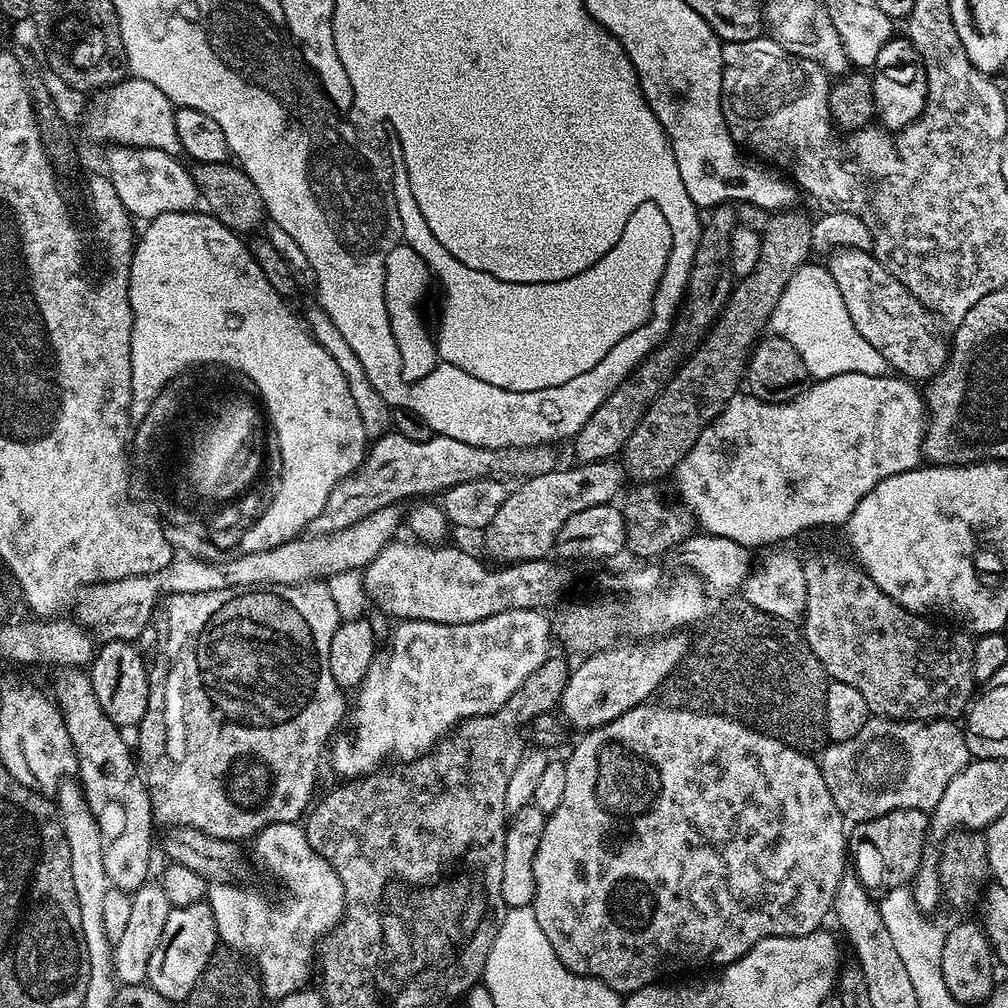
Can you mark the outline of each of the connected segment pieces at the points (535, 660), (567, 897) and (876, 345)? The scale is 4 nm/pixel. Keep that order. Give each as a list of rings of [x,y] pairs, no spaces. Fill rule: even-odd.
[[[523,608],[506,610],[473,624],[439,624],[429,620],[401,619],[388,640],[384,665],[368,672],[359,688],[355,689],[356,705],[350,708],[352,744],[331,745],[331,771],[334,773],[340,768],[335,774],[337,777],[355,778],[375,772],[378,766],[392,757],[400,762],[411,760],[427,752],[461,720],[496,712],[515,694],[521,682],[531,672],[538,670],[538,666],[542,666],[550,655],[548,643],[552,640],[552,632],[554,636],[554,628],[548,625],[544,615],[543,611]]]
[[[645,702],[637,708],[631,708],[614,718],[609,724],[600,728],[594,728],[583,733],[584,736],[576,744],[576,749],[569,756],[566,756],[566,791],[562,794],[562,802],[558,802],[558,810],[547,813],[544,829],[542,830],[542,842],[538,842],[538,854],[534,854],[534,886],[536,897],[532,899],[530,907],[538,918],[538,926],[542,926],[542,934],[550,938],[558,958],[564,965],[580,976],[593,976],[604,984],[609,984],[615,992],[627,994],[637,992],[645,988],[647,984],[654,984],[663,981],[671,972],[680,972],[683,968],[704,968],[707,964],[723,966],[732,964],[735,960],[741,960],[747,952],[752,949],[762,938],[774,938],[775,936],[805,936],[817,931],[824,919],[829,919],[833,911],[832,903],[836,897],[836,891],[840,880],[846,875],[844,868],[844,856],[846,857],[846,821],[838,810],[830,790],[826,786],[824,776],[820,773],[819,763],[809,753],[799,752],[791,748],[778,738],[767,736],[765,732],[755,732],[752,729],[747,731],[744,728],[736,727],[736,724],[726,720],[708,719],[708,716],[685,715],[684,712],[673,712],[664,709],[659,702]]]
[[[835,249],[826,267],[841,291],[846,310],[858,334],[885,358],[888,366],[905,379],[926,382],[944,368],[950,346],[930,329],[931,313],[880,262],[871,251]]]

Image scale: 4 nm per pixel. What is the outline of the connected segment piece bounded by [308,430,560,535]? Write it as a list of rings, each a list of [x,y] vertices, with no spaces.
[[[389,430],[377,437],[365,453],[363,462],[355,473],[340,479],[330,492],[322,510],[311,519],[311,535],[334,533],[352,526],[368,517],[375,510],[393,507],[414,494],[441,493],[451,486],[484,477],[524,478],[550,473],[559,467],[558,454],[549,443],[532,444],[530,447],[488,448],[470,446],[454,438],[435,434],[418,440]]]

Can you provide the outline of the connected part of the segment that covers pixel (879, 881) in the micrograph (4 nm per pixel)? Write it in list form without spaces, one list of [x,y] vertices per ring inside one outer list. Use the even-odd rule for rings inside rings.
[[[903,808],[876,819],[857,821],[848,832],[848,850],[856,856],[854,872],[864,888],[878,894],[911,883],[917,870],[923,867],[924,844],[929,832],[929,815],[917,808]]]

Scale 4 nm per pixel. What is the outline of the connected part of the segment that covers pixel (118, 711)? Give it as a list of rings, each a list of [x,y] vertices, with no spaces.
[[[109,640],[95,649],[90,661],[90,675],[98,706],[117,726],[139,725],[148,705],[148,669],[146,660],[140,657],[137,645],[131,640]]]

